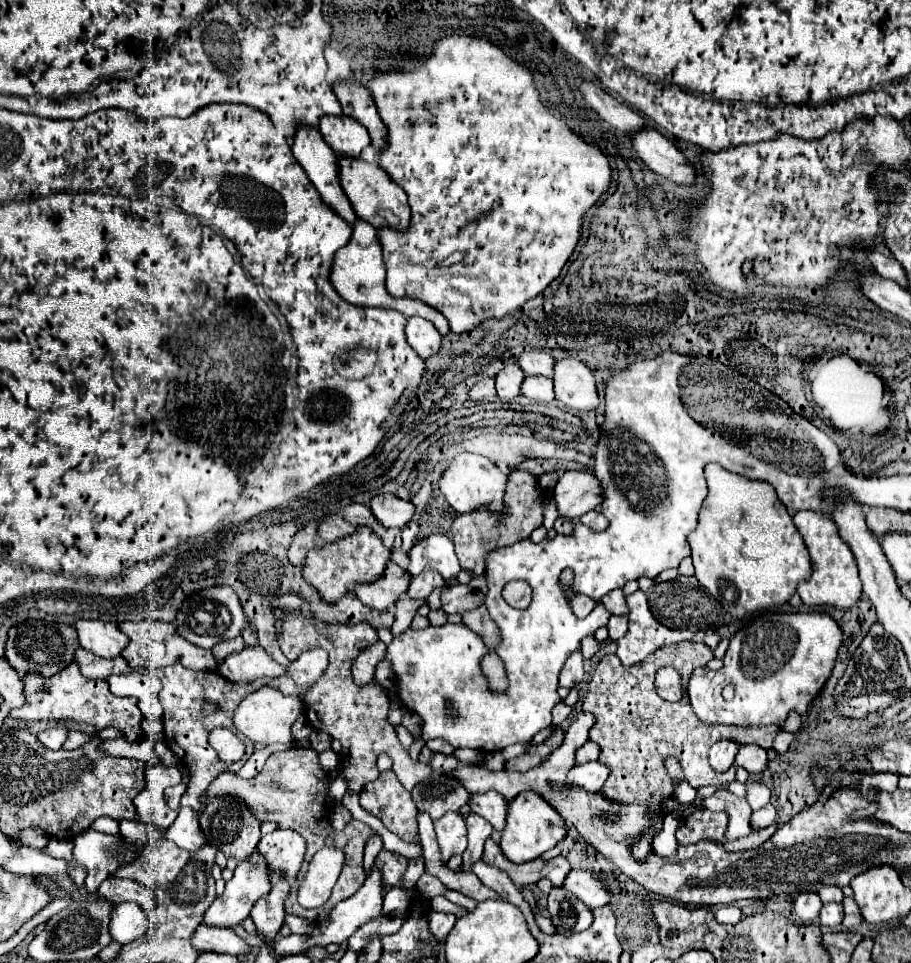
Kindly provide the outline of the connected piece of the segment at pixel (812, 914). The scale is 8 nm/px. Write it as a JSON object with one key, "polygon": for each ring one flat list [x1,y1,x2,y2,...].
{"polygon":[[800,893,794,899,794,915,804,925,810,925,810,923,818,921,820,907,822,907,822,901,820,901,818,893]]}

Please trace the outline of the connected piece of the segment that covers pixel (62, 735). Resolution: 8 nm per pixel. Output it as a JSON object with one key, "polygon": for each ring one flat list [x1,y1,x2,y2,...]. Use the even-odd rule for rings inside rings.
{"polygon":[[54,727,54,729,48,729,48,731,42,731,38,735,38,741,46,747,46,749,52,749,52,751,58,751,62,749,62,743,66,741,68,737,68,731,64,727]]}

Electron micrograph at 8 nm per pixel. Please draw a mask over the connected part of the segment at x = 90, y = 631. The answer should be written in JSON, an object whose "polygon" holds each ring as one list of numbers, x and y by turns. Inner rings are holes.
{"polygon":[[76,621,74,627,78,631,80,647,92,651,94,655,98,655,102,659,118,657,130,641,128,635,124,635,116,623]]}

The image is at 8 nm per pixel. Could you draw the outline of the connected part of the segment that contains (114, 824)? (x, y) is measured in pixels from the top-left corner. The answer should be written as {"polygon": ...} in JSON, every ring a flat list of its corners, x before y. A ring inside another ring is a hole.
{"polygon":[[100,817,96,819,96,823,92,823,92,829,106,835,118,835,118,821,112,817]]}

